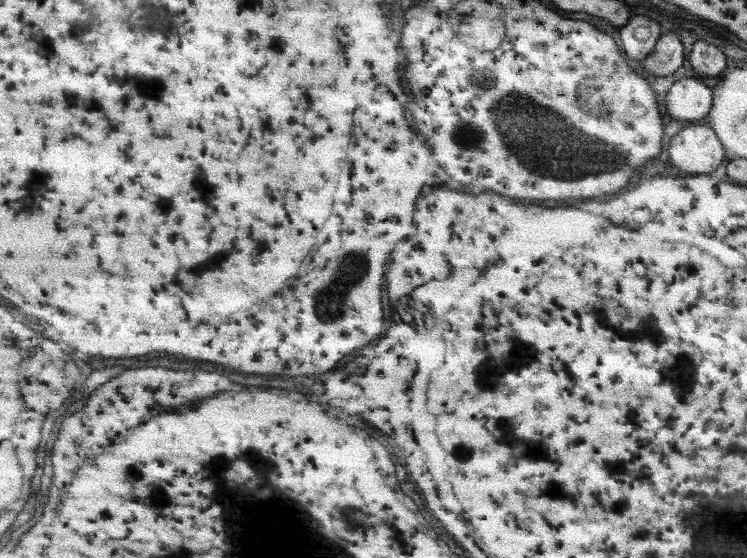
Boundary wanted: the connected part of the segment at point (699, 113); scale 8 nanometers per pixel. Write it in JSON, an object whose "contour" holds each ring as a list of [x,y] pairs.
{"contour":[[[681,78],[672,83],[665,95],[668,116],[677,120],[699,120],[708,113],[712,92],[700,78]]]}

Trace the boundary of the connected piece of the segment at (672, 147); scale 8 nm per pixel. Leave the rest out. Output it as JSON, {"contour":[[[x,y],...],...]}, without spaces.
{"contour":[[[689,126],[669,136],[666,149],[671,164],[689,174],[709,174],[723,160],[723,148],[712,128]]]}

